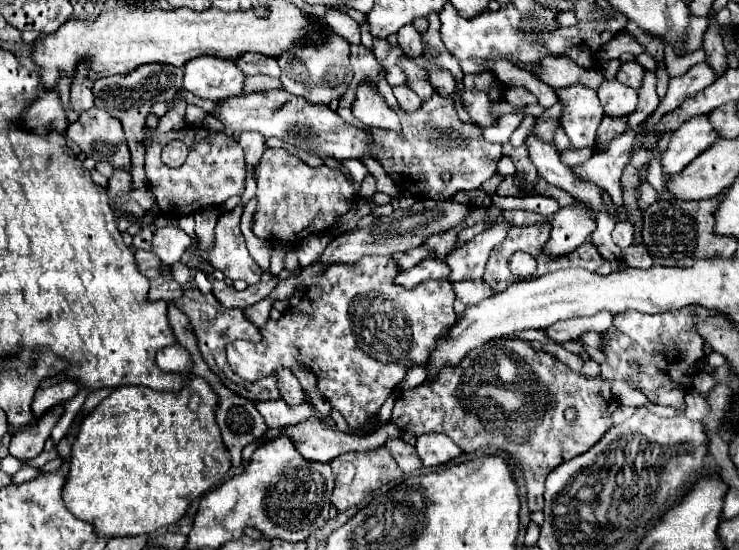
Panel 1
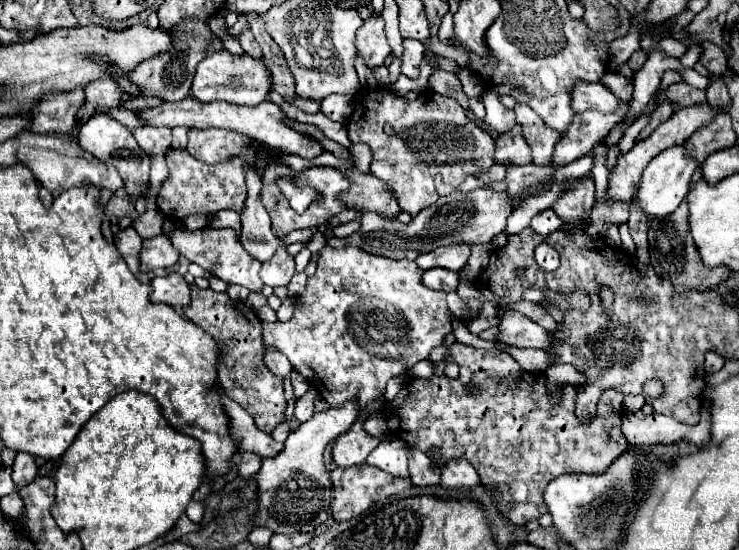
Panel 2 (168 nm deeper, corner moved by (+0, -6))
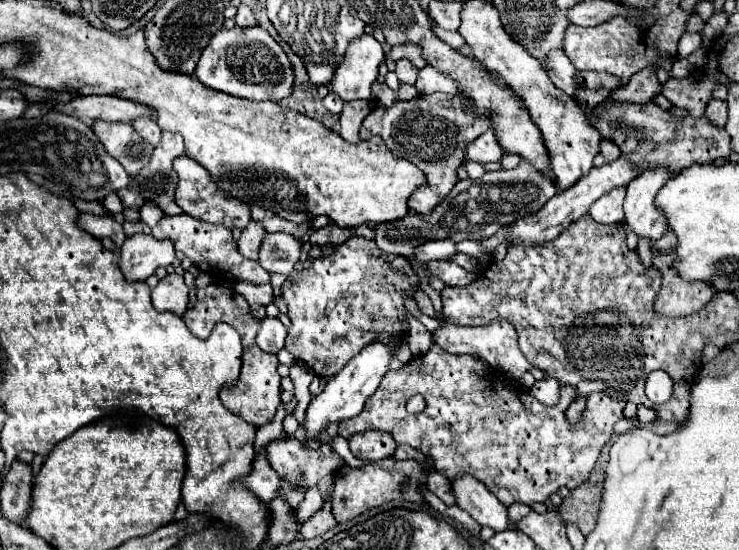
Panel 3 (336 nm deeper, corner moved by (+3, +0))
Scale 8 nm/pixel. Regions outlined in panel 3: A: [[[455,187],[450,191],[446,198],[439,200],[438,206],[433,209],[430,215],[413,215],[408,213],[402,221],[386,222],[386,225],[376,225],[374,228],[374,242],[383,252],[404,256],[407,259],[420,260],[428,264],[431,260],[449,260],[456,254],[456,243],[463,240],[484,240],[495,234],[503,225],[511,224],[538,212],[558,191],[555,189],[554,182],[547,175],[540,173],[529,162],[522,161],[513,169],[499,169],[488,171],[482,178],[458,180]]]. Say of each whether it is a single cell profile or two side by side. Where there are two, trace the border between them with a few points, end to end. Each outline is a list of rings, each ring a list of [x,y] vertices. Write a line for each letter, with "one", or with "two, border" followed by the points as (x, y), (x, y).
A: two, border (455, 243), (446, 238), (429, 239), (421, 243), (412, 252), (414, 257)

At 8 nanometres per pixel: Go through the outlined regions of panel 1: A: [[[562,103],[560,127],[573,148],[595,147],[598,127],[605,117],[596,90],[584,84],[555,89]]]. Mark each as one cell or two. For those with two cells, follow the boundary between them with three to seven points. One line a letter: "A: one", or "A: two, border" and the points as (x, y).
A: one

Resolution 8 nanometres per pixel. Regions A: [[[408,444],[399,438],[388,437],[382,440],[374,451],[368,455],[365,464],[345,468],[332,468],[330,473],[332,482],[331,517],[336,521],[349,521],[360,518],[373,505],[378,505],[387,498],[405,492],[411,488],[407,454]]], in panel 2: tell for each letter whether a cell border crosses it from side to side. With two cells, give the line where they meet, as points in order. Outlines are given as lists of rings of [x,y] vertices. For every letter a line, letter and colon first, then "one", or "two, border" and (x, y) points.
A: two, border (366, 463), (376, 465), (395, 475), (408, 478)

